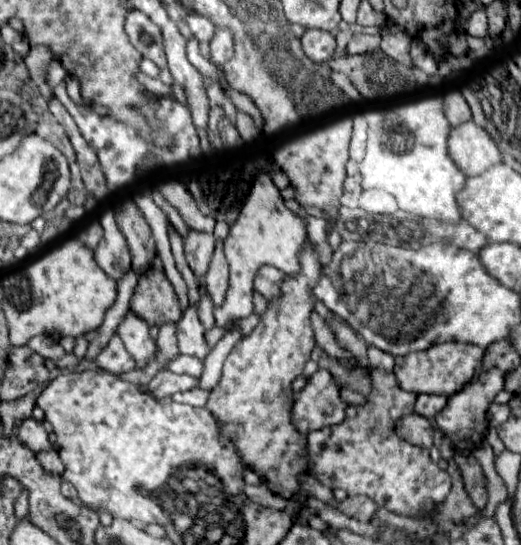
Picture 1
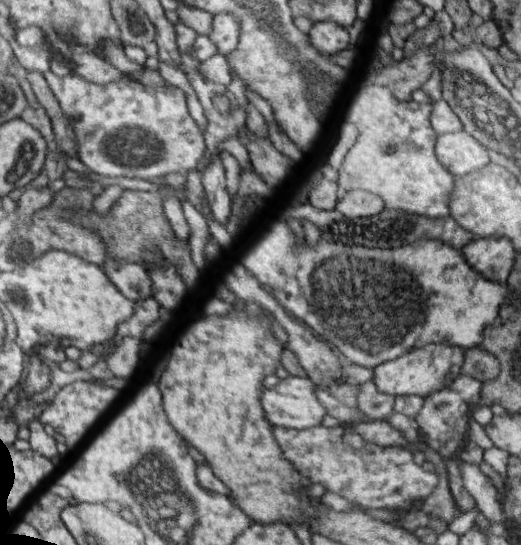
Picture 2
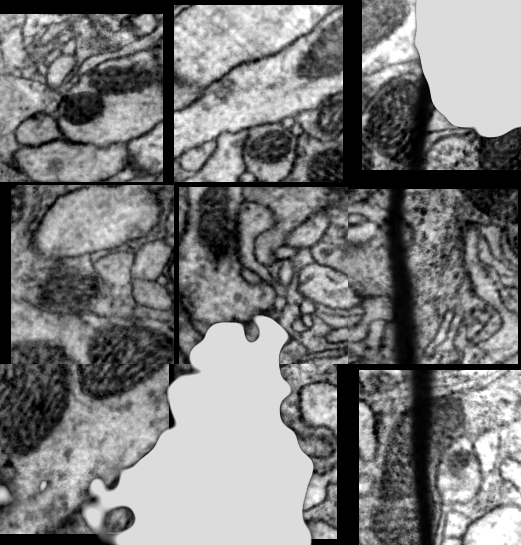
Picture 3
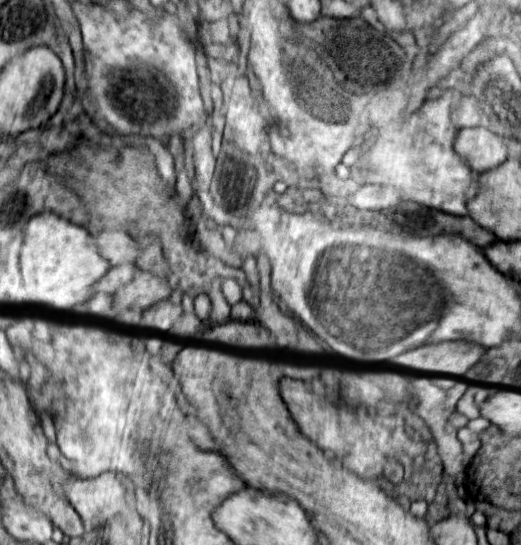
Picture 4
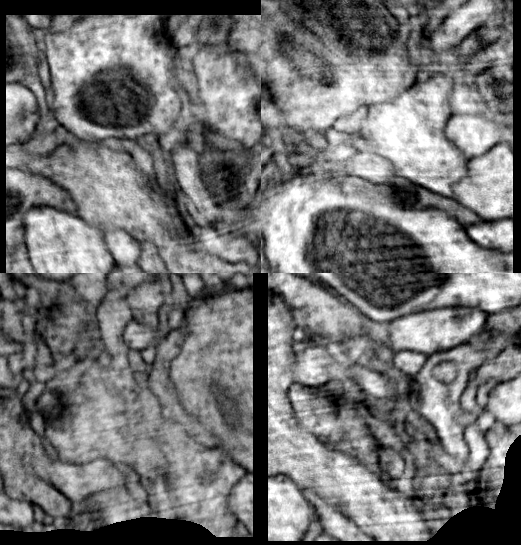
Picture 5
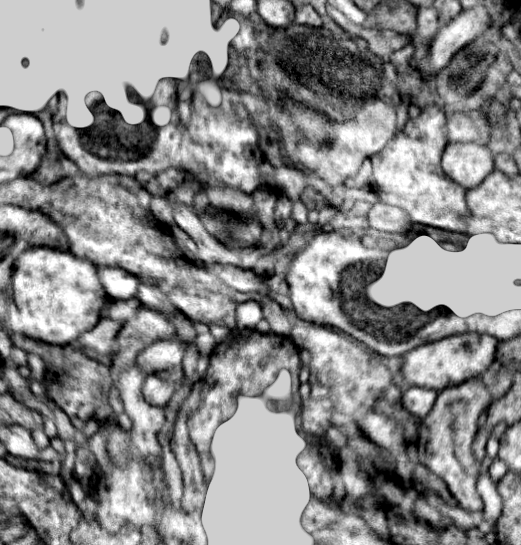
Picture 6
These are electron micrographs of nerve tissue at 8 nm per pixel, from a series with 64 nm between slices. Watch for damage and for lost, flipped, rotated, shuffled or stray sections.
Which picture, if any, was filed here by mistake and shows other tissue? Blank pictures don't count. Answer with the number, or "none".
3

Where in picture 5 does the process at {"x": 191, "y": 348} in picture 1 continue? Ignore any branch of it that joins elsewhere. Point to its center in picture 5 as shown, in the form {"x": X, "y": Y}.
{"x": 150, "y": 298}

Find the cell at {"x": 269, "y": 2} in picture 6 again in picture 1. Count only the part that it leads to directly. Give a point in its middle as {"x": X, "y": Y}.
{"x": 320, "y": 46}

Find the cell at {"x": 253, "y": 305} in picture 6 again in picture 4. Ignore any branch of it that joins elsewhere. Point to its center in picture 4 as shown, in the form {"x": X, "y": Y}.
{"x": 232, "y": 292}

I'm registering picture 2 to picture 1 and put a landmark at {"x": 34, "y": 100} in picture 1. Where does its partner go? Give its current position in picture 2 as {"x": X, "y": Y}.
{"x": 18, "y": 84}

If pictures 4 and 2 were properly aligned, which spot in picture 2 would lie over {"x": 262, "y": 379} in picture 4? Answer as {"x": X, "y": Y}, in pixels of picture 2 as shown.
{"x": 257, "y": 424}

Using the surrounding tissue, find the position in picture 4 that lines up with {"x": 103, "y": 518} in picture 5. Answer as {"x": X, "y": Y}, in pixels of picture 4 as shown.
{"x": 108, "y": 535}

